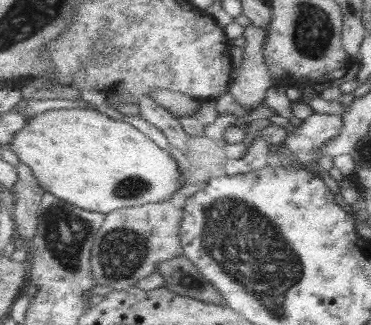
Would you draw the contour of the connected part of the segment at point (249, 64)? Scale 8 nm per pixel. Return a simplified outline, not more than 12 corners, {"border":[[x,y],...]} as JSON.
{"border":[[267,27],[247,29],[230,93],[243,107],[263,104],[272,86],[264,58]]}

